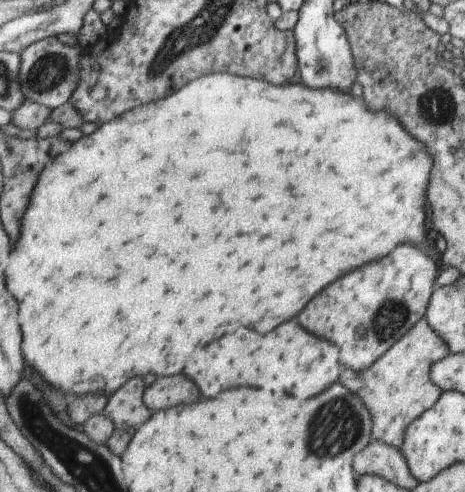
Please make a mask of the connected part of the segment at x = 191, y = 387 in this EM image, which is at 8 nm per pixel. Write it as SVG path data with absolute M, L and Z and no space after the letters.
M179 374L173 378L159 378L155 384L150 384L146 390L144 401L153 411L173 408L179 404L191 404L201 398L199 388L193 380Z

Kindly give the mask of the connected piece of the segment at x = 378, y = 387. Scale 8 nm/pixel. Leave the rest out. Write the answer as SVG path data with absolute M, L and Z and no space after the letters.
M424 319L413 325L391 345L373 365L364 371L345 368L339 380L365 403L373 419L373 438L398 447L404 439L404 428L422 412L431 408L442 390L430 378L434 362L449 354L446 342Z

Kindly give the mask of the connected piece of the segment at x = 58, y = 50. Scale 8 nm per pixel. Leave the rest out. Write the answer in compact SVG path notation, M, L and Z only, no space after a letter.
M57 36L49 37L26 48L22 53L19 80L26 100L57 108L70 102L81 82L80 44L64 44Z

